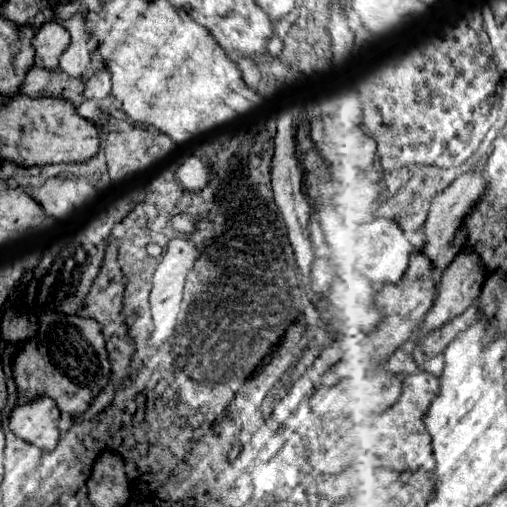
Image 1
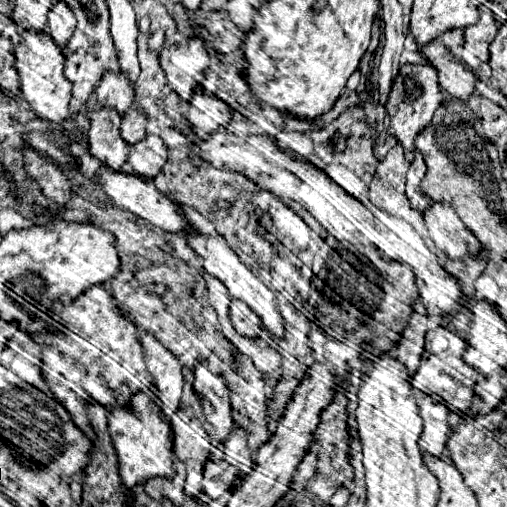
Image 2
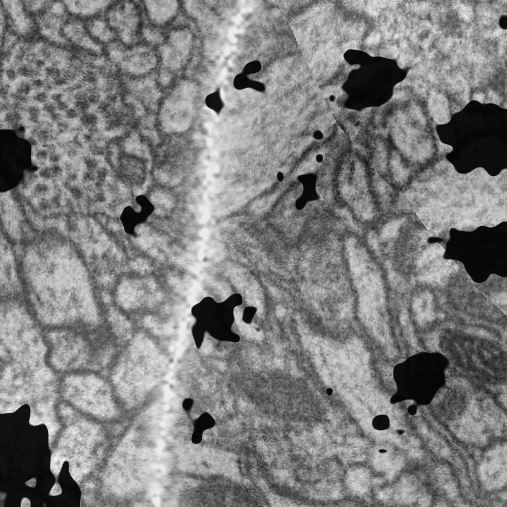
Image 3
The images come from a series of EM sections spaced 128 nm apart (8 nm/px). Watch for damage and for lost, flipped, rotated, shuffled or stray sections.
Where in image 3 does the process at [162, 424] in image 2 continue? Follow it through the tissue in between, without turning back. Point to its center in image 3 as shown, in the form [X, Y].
[83, 444]

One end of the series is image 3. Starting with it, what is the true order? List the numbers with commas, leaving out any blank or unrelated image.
3, 1, 2

